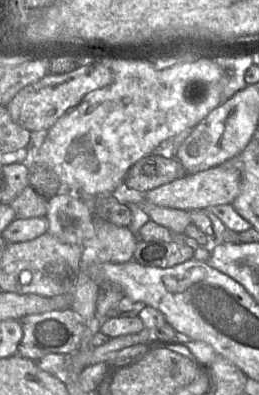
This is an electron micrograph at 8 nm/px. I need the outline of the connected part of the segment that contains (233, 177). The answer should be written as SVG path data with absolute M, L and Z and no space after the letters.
M226 162L195 174L187 174L180 179L152 189L144 195L149 202L162 207L186 211L206 209L221 204L232 204L239 193L240 184L239 169Z

